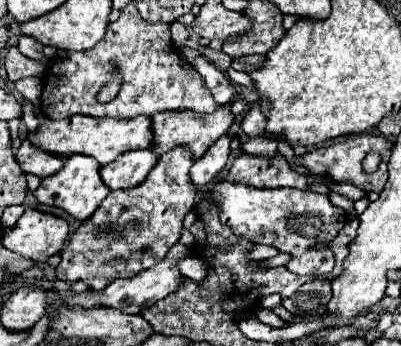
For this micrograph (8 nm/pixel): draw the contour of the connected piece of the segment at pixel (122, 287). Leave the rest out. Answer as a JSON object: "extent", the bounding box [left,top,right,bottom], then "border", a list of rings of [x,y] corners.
{"extent":[56,243,192,313],"border":[[[176,243],[176,245],[168,251],[168,255],[164,257],[164,261],[156,263],[156,265],[150,267],[150,269],[142,269],[142,271],[140,271],[136,277],[132,277],[132,279],[116,279],[116,281],[112,281],[104,291],[92,291],[90,295],[88,295],[88,293],[82,293],[82,295],[74,295],[74,293],[60,295],[60,293],[56,293],[56,295],[58,295],[64,303],[68,303],[68,307],[76,307],[76,305],[80,305],[80,307],[112,307],[112,309],[118,309],[118,311],[122,311],[122,313],[140,313],[142,309],[154,305],[156,301],[160,301],[160,299],[164,299],[164,297],[168,297],[172,291],[178,291],[180,283],[184,281],[182,273],[178,271],[178,261],[184,259],[184,257],[190,257],[190,255],[192,255],[192,251],[190,251],[188,247],[184,247],[182,243]]]}

